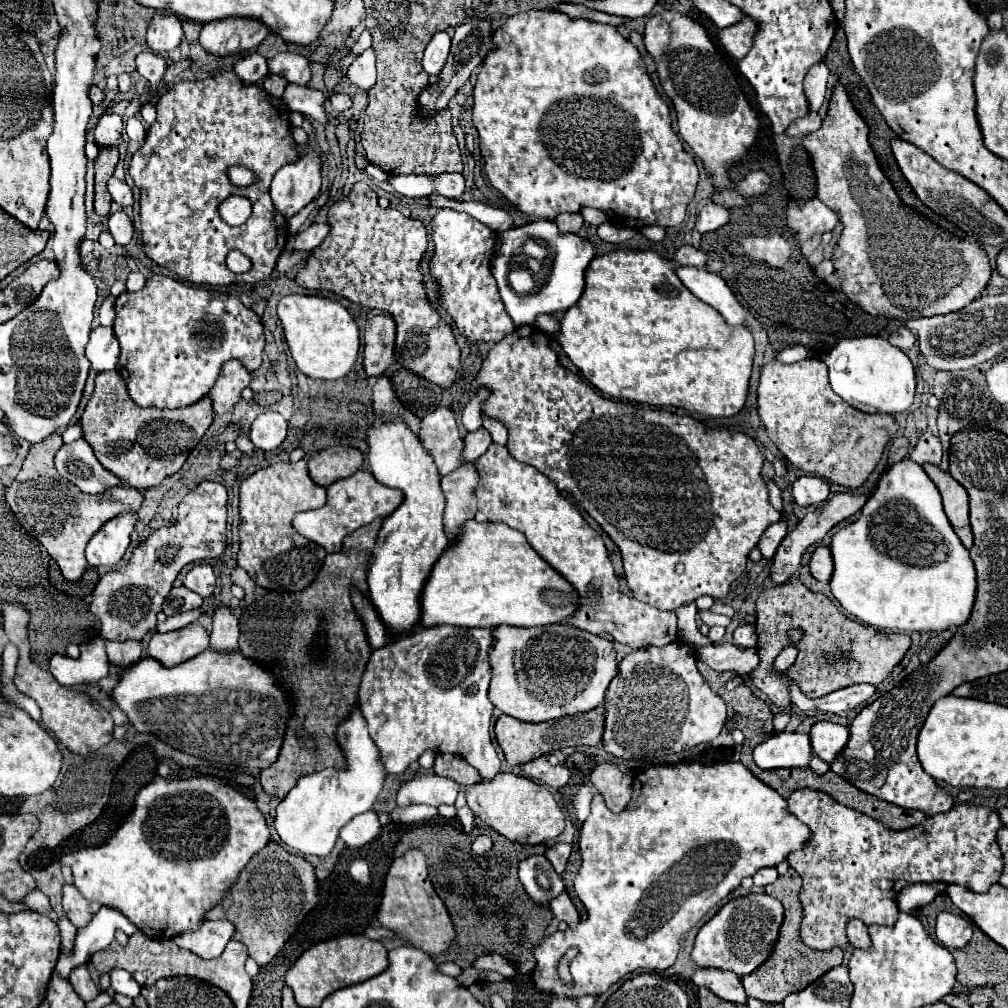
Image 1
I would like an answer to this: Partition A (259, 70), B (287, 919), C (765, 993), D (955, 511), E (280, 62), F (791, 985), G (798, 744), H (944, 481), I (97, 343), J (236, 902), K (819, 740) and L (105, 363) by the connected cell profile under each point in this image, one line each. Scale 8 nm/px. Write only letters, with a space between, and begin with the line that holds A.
A
B J
C F
D H
E
G
I L
K

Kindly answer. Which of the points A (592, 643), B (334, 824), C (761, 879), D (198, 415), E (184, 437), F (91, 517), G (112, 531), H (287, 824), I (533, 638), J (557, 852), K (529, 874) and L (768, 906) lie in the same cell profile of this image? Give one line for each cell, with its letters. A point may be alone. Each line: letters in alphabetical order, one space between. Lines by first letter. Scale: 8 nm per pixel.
A I
B H
C
D E
F
G
J
K
L

